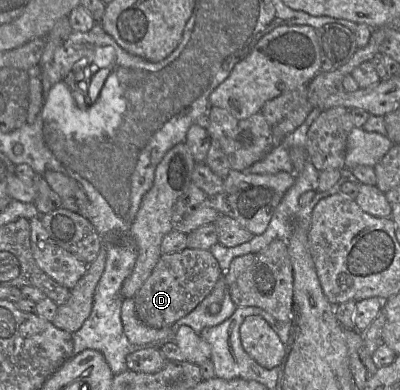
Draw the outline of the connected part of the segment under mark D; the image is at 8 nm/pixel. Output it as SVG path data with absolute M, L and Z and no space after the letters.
M186 248L181 252L162 254L152 273L134 296L136 313L150 327L171 326L208 296L222 276L218 261L209 250Z

